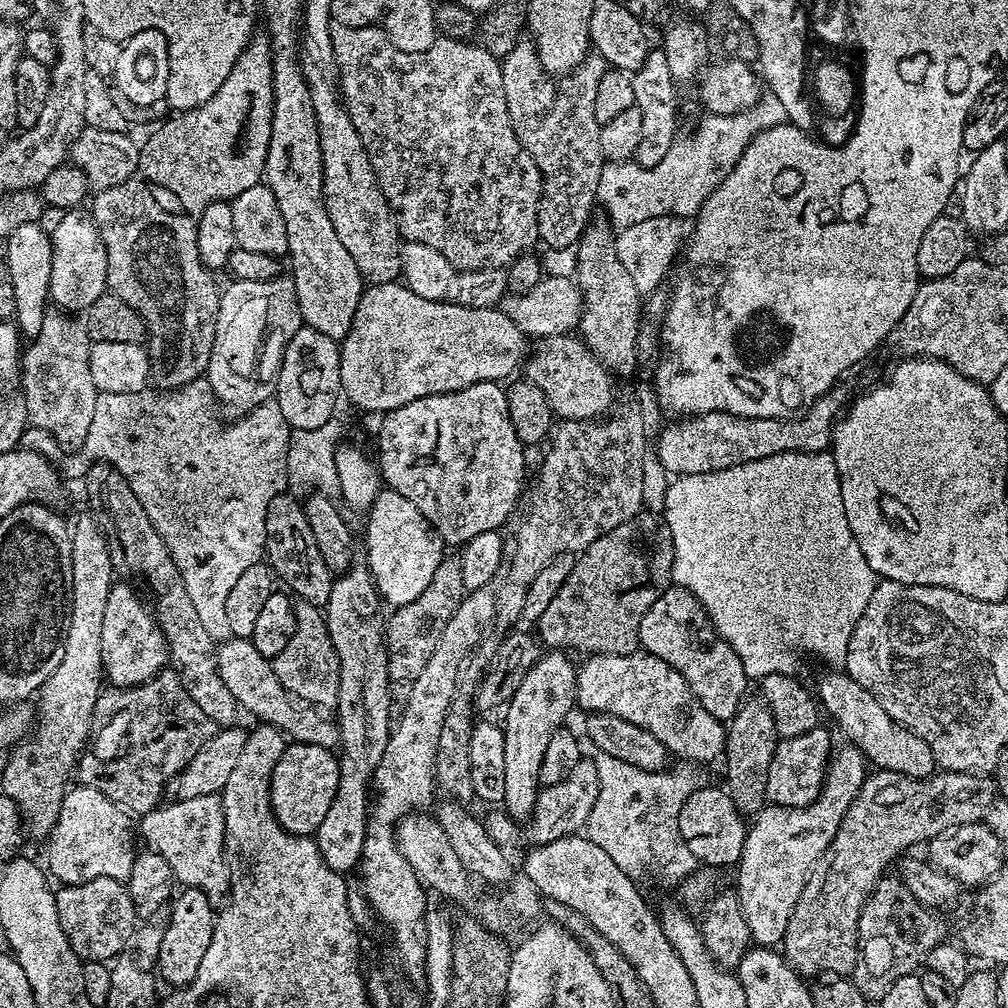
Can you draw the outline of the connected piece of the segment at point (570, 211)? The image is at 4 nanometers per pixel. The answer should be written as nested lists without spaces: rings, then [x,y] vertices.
[[[522,38],[502,58],[502,90],[506,90],[506,108],[510,110],[510,122],[514,126],[514,134],[518,142],[534,158],[540,168],[540,175],[544,180],[544,194],[539,208],[538,238],[541,236],[577,236],[580,238],[582,230],[574,221],[574,202],[578,194],[588,188],[591,189],[602,174],[602,166],[606,162],[606,144],[600,141],[602,125],[598,118],[594,118],[594,90],[598,90],[598,81],[602,74],[606,74],[608,64],[601,56],[589,54],[585,56],[579,67],[573,72],[557,78],[549,74],[542,66],[536,53],[535,43],[531,39]]]

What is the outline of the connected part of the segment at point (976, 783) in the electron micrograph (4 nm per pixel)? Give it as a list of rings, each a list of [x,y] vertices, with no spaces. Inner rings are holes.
[[[879,770],[865,775],[864,785],[854,798],[850,810],[834,834],[831,846],[820,855],[818,862],[808,874],[802,894],[794,906],[794,914],[786,926],[782,941],[782,955],[793,971],[801,977],[818,975],[820,970],[830,970],[836,978],[848,978],[855,973],[856,961],[860,959],[860,915],[872,889],[885,875],[888,863],[905,855],[915,844],[927,845],[942,830],[954,830],[958,826],[981,823],[998,800],[998,789],[987,775],[975,772],[937,771],[927,780],[915,780],[897,772]]]

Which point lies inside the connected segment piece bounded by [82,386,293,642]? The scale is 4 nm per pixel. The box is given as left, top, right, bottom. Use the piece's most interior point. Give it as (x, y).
(205, 489)

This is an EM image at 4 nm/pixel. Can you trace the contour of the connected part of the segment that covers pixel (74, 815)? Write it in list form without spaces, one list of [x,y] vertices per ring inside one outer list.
[[[69,787],[64,793],[62,810],[58,810],[58,822],[46,840],[47,871],[55,879],[57,876],[61,885],[81,884],[94,878],[114,878],[127,882],[138,851],[138,845],[132,841],[132,832],[134,836],[133,817],[123,806],[93,788]]]

